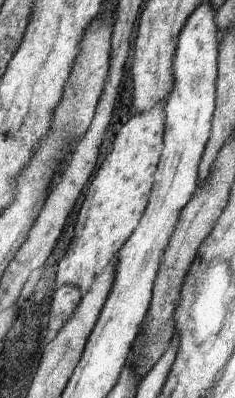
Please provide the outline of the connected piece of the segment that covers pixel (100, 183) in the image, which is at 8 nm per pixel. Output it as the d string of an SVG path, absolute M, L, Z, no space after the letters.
M154 104L148 112L135 114L114 136L110 152L102 160L88 186L66 252L58 261L54 282L70 285L83 295L94 276L102 272L124 241L132 234L148 200L157 162L163 148L163 106Z

